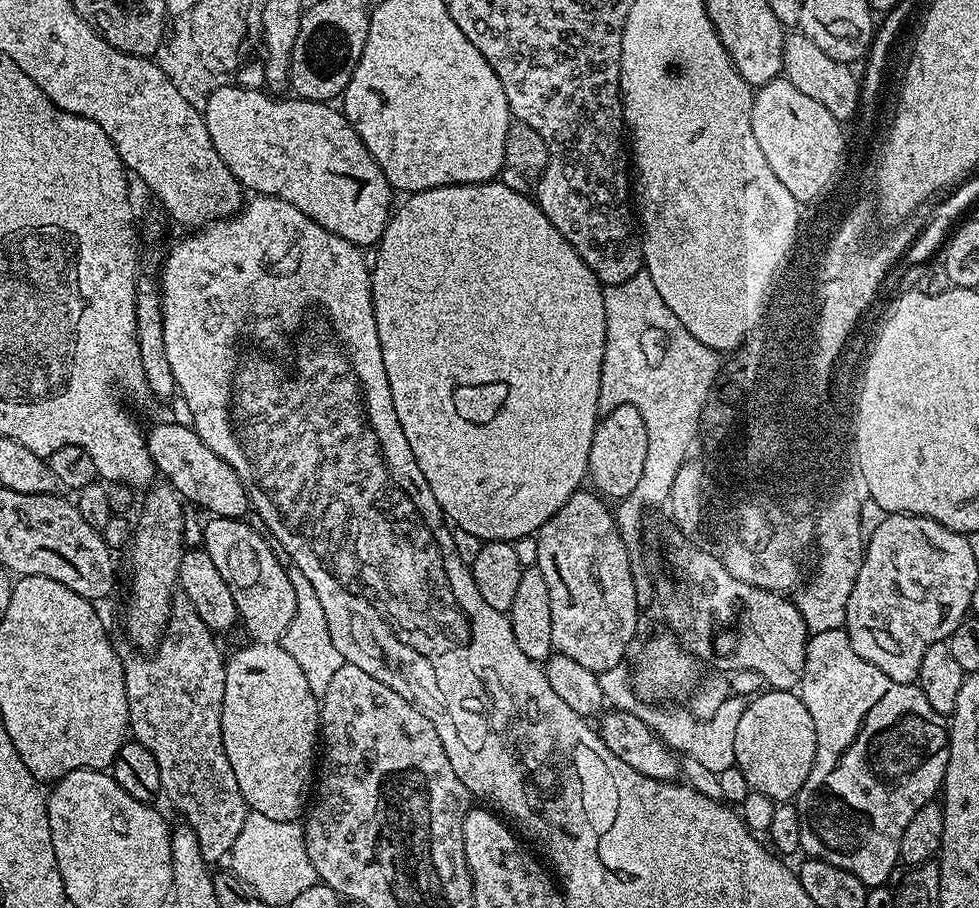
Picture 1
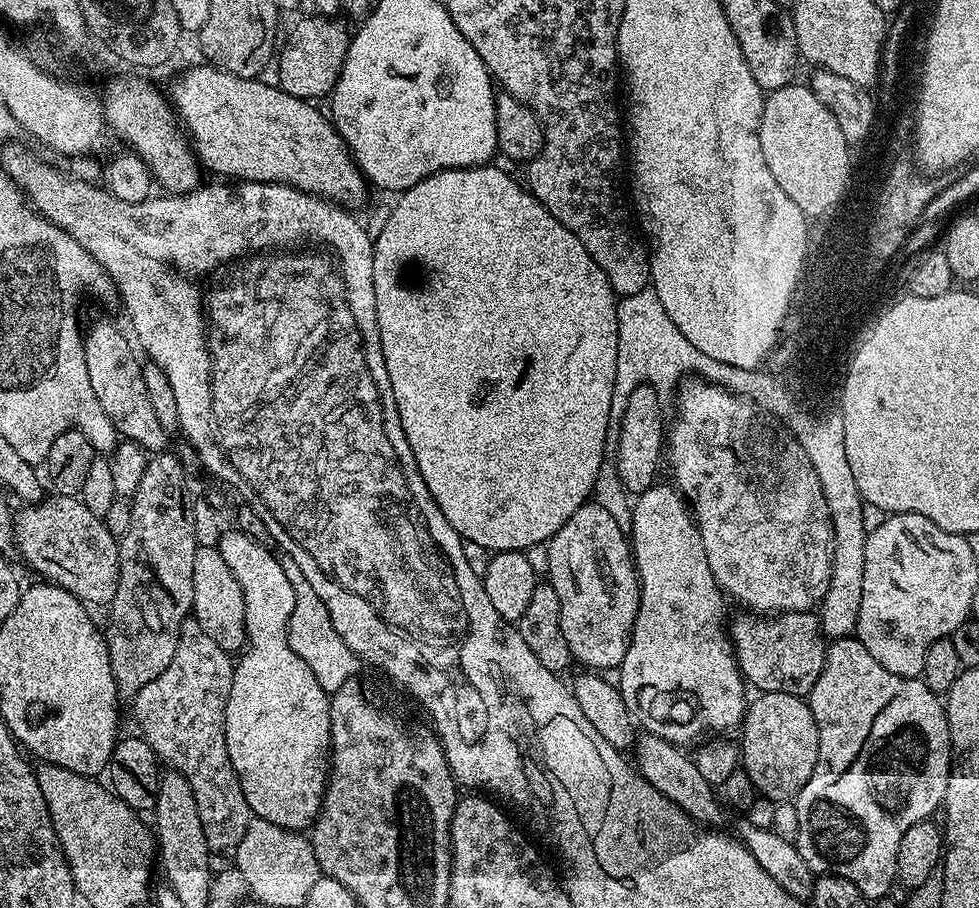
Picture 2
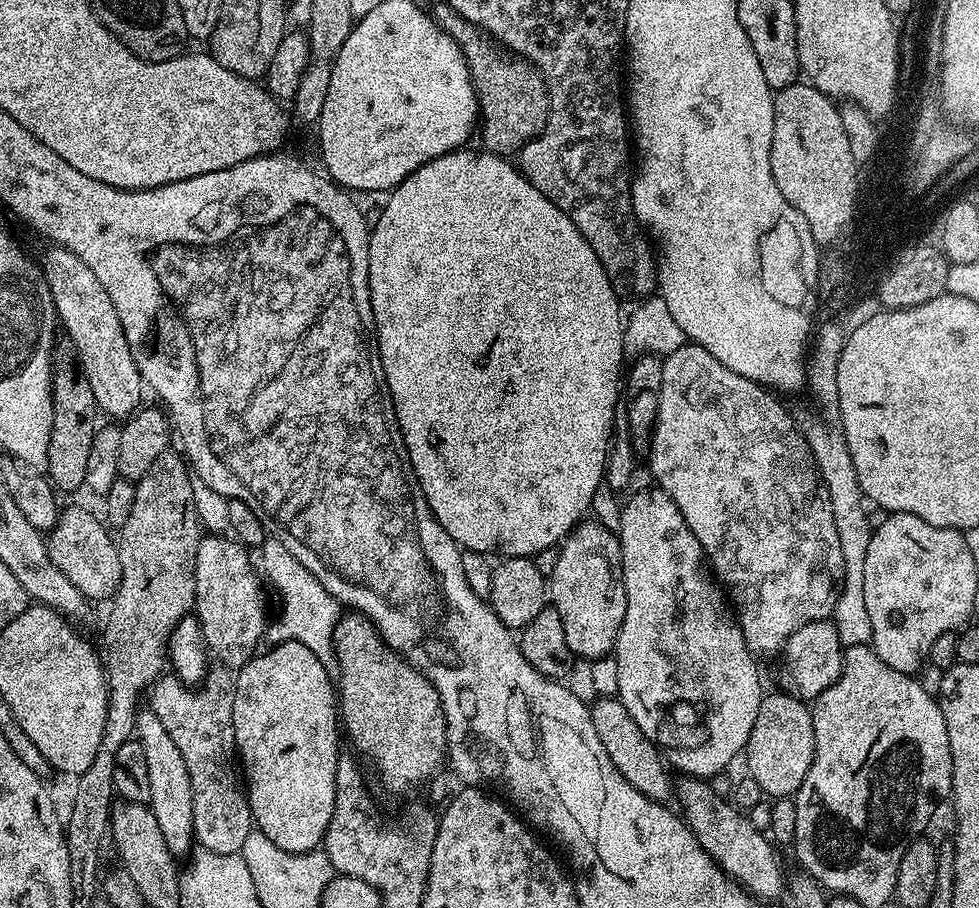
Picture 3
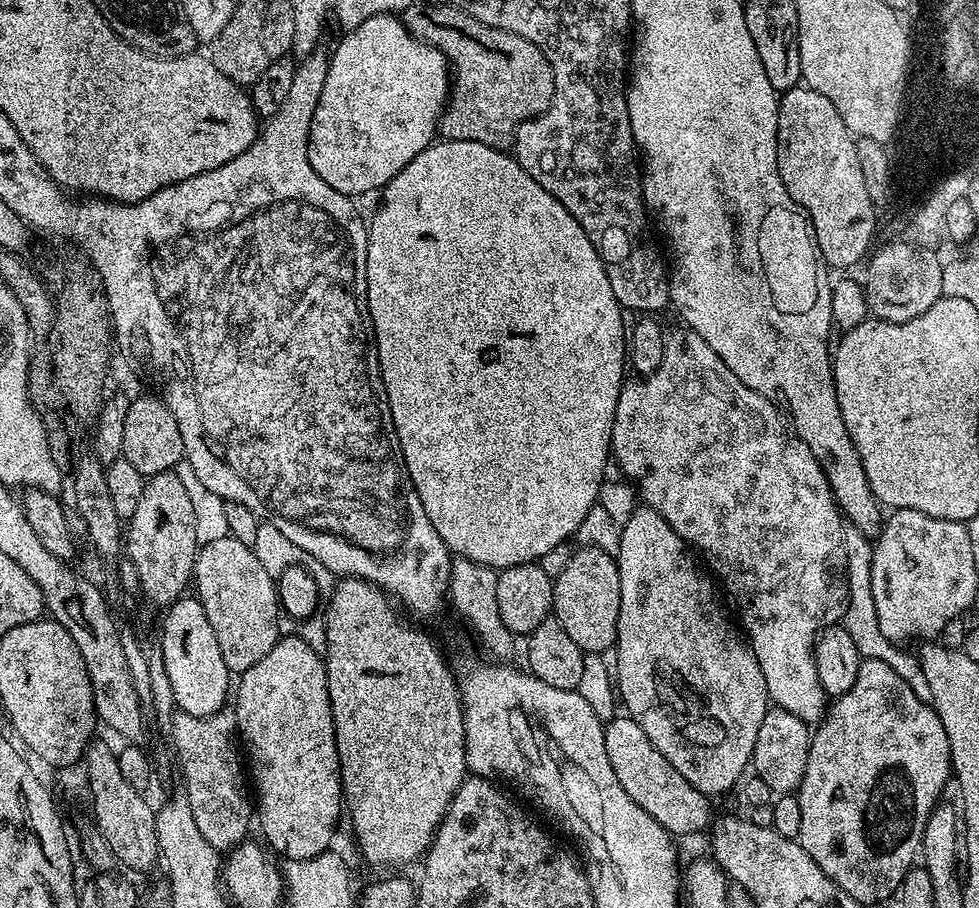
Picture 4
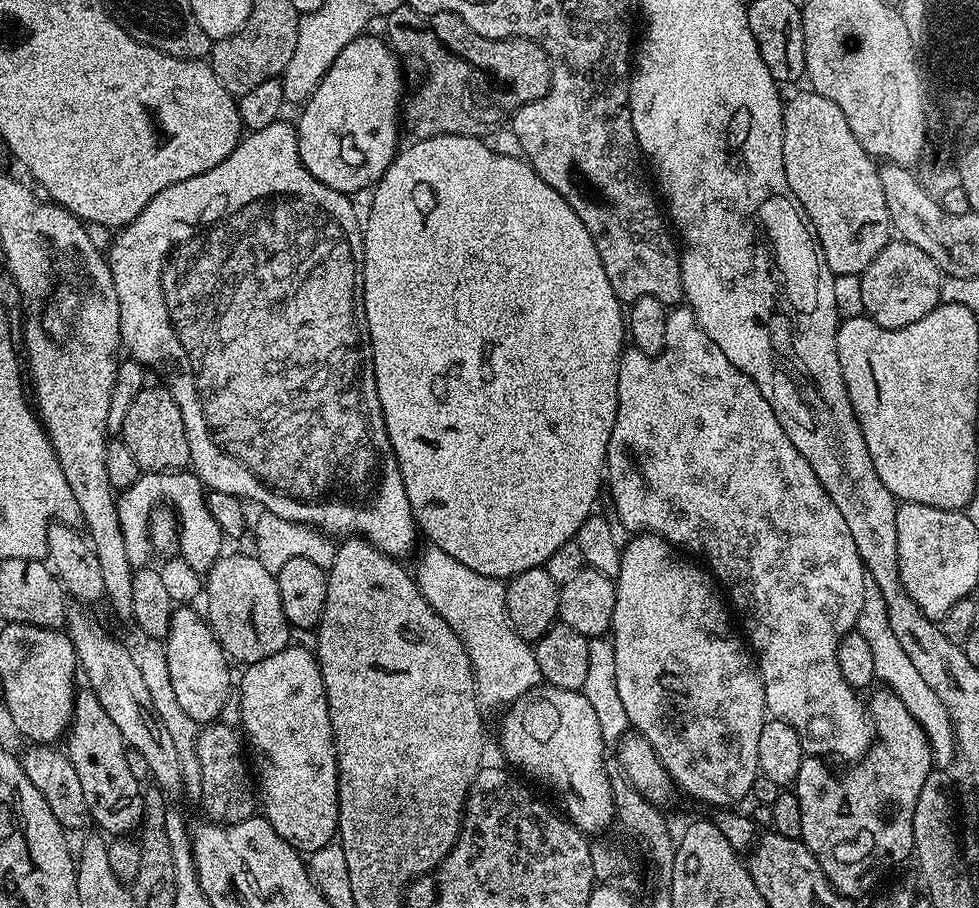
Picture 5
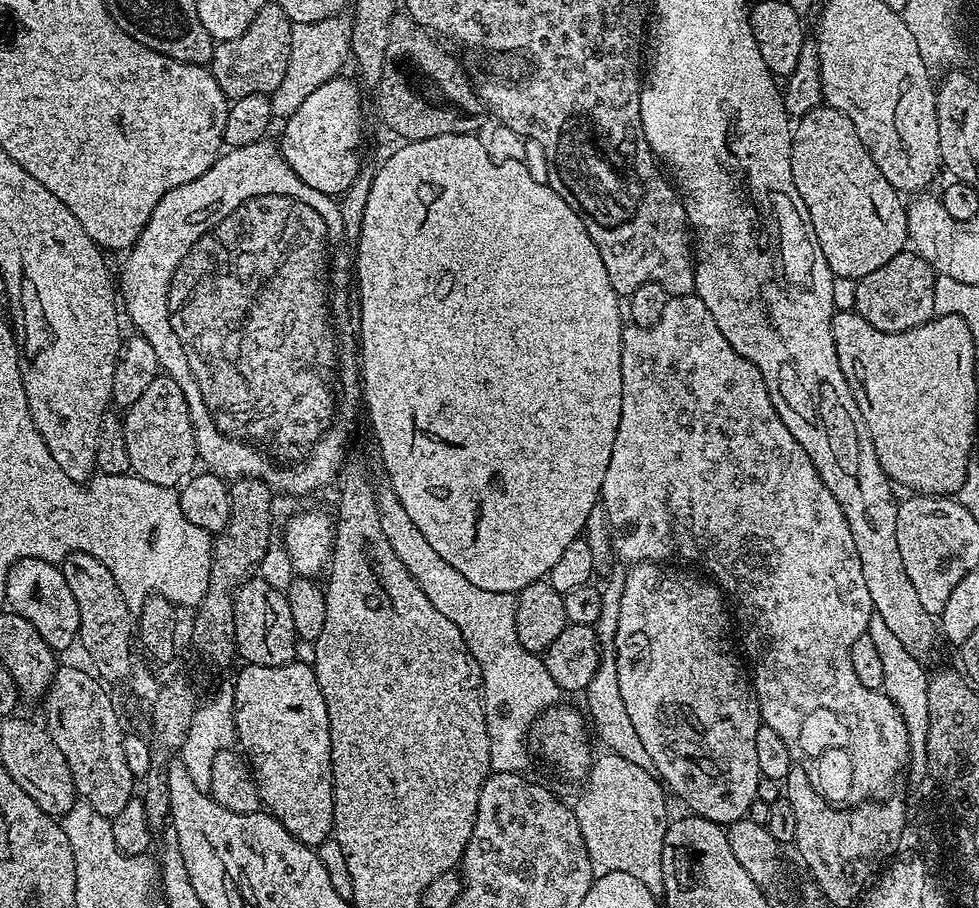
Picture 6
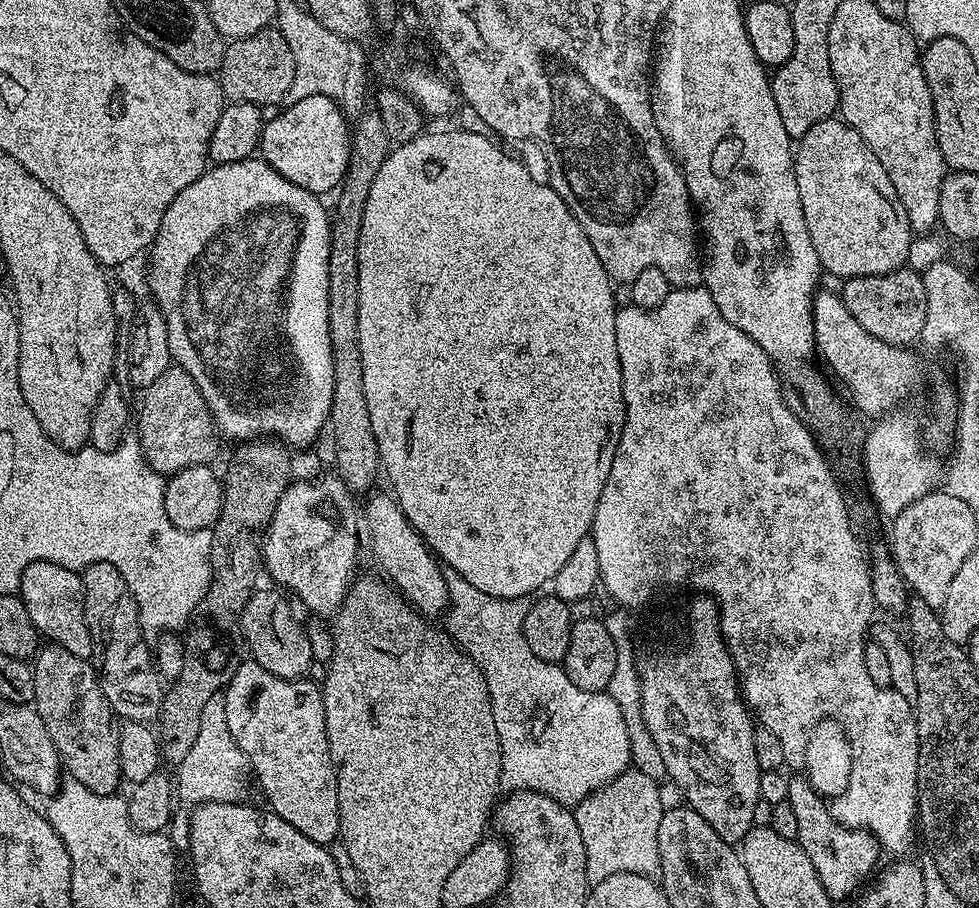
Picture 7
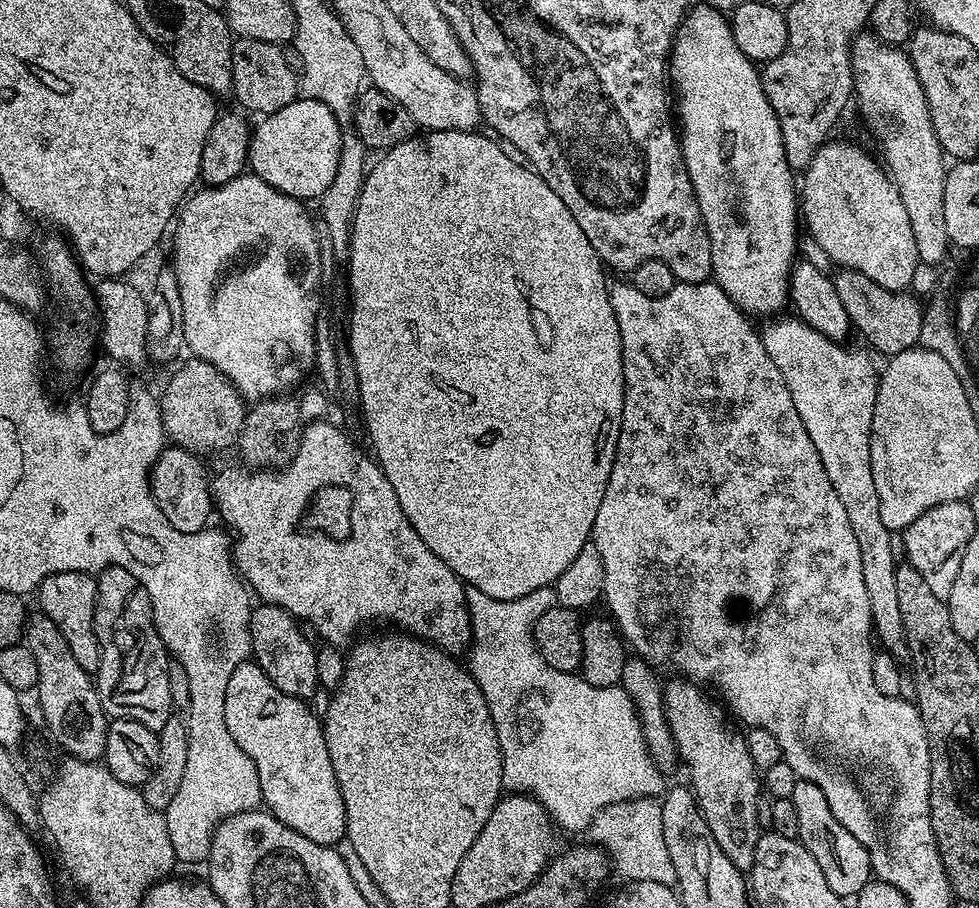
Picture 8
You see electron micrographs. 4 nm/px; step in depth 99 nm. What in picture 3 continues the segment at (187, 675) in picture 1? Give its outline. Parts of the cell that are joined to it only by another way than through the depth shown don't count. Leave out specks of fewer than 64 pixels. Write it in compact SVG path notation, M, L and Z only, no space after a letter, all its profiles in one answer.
M215 667L207 669L207 676L197 688L184 684L175 674L161 675L150 689L150 707L158 722L166 726L170 738L174 738L178 750L182 750L186 770L190 770L195 843L215 854L234 855L243 853L244 843L254 830L254 825L248 798L238 775L238 753L234 738L236 682L229 669Z

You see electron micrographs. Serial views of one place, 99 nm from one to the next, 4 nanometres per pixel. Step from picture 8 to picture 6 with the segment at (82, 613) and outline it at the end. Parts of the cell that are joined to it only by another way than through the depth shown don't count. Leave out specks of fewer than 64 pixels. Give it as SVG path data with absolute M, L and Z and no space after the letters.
M22 558L14 562L14 566L8 571L2 596L8 599L7 607L11 611L36 627L38 634L42 634L53 652L63 654L72 643L77 643L80 634L78 602L74 602L74 594L70 586L66 586L66 578L59 564L51 564L42 558Z

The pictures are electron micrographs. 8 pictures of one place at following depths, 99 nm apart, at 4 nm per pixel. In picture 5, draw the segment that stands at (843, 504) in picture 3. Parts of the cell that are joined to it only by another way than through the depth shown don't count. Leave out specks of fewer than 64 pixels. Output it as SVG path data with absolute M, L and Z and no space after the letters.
M870 578L864 581L864 597L862 598L862 610L856 619L855 632L862 634L862 638L870 646L874 657L874 674L887 691L894 693L902 700L902 706L910 712L914 722L922 726L922 730L928 739L928 745L932 747L932 763L937 769L948 770L955 760L958 760L956 747L956 731L952 729L952 719L942 706L942 698L930 690L926 678L918 674L918 670L910 663L910 657L906 650L902 650L902 642L898 642L898 634L890 626L890 614L886 614L886 600L882 598L882 590Z

